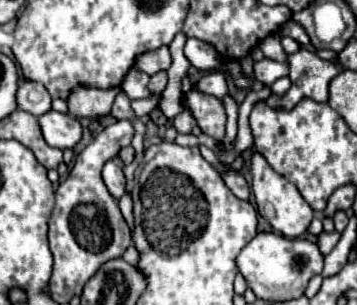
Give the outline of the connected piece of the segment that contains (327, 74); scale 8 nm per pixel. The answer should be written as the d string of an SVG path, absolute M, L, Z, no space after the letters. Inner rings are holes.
M300 48L296 54L288 56L289 78L292 85L284 96L270 96L266 102L270 106L296 106L302 98L312 98L316 102L328 100L328 84L338 76L338 68L332 62L318 58L318 54Z

